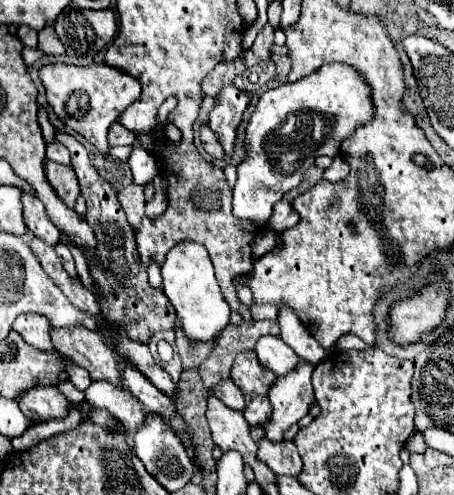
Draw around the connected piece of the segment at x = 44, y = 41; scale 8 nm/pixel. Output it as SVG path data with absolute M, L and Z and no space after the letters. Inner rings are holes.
M48 26L44 30L38 32L38 46L46 52L46 54L64 54L64 44L60 42L60 38L56 36L54 28Z

